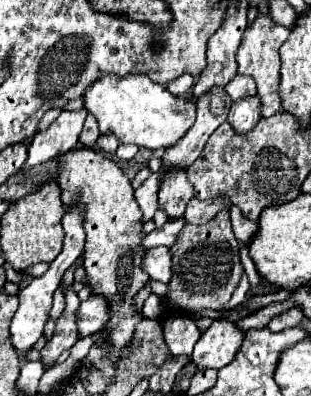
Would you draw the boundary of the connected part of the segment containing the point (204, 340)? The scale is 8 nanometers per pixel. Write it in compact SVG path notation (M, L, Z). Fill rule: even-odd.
M216 319L212 327L198 339L192 361L198 369L222 369L228 365L242 345L244 333L226 319Z

